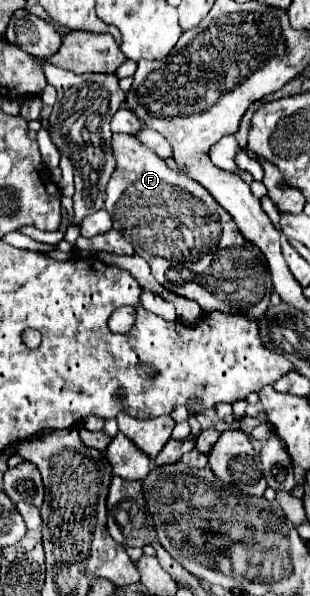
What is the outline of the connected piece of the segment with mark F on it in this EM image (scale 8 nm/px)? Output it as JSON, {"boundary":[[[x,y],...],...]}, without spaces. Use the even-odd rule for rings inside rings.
{"boundary":[[[114,134],[112,150],[116,156],[116,168],[106,188],[104,208],[112,216],[114,228],[120,230],[124,238],[134,246],[134,252],[150,264],[152,276],[170,292],[188,300],[196,300],[204,314],[218,310],[224,314],[244,314],[260,318],[270,304],[270,272],[264,264],[264,256],[260,256],[260,250],[242,238],[232,216],[212,198],[212,194],[202,184],[170,170],[164,160],[156,158],[144,144],[140,144],[132,136]]]}

